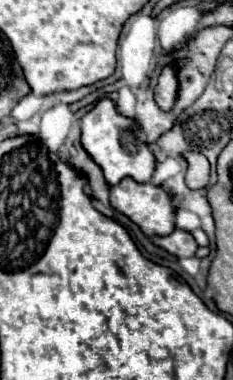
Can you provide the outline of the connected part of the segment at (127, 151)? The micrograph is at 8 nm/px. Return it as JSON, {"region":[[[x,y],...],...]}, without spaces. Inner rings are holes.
{"region":[[[109,98],[99,100],[81,118],[81,146],[91,156],[91,160],[103,170],[105,182],[109,186],[119,184],[123,178],[133,178],[135,182],[149,182],[155,172],[155,158],[149,152],[147,144],[135,140],[135,130],[137,122],[119,114]],[[125,124],[133,124],[133,128],[125,130]]]}

